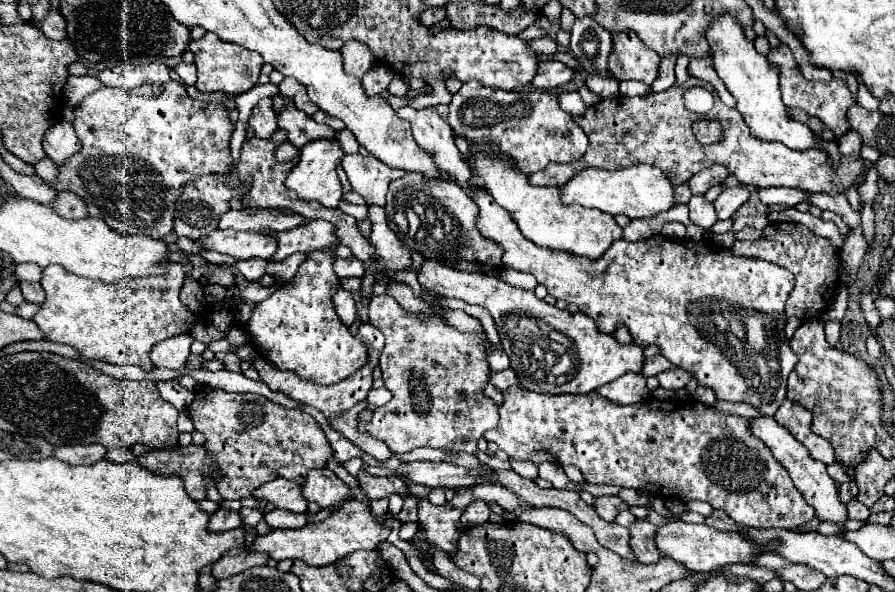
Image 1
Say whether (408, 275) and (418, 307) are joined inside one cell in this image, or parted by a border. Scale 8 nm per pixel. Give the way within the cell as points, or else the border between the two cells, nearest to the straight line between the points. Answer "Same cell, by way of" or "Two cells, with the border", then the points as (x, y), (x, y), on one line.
Two cells, with the border (397, 283), (406, 284), (407, 286), (409, 286), (409, 288), (411, 288), (413, 294), (417, 298), (421, 298)

